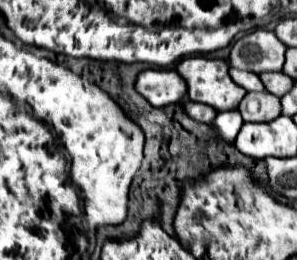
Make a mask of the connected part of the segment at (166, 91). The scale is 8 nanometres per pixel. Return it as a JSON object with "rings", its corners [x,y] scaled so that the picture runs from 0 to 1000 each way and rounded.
{"rings":[[[492,265],[465,288],[451,335],[519,412],[606,396],[626,373],[626,327],[579,265]]]}

